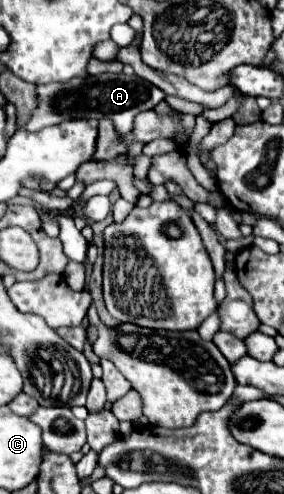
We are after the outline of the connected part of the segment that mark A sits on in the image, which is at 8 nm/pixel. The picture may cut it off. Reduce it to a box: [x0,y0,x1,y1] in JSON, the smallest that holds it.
[25,74,165,134]

